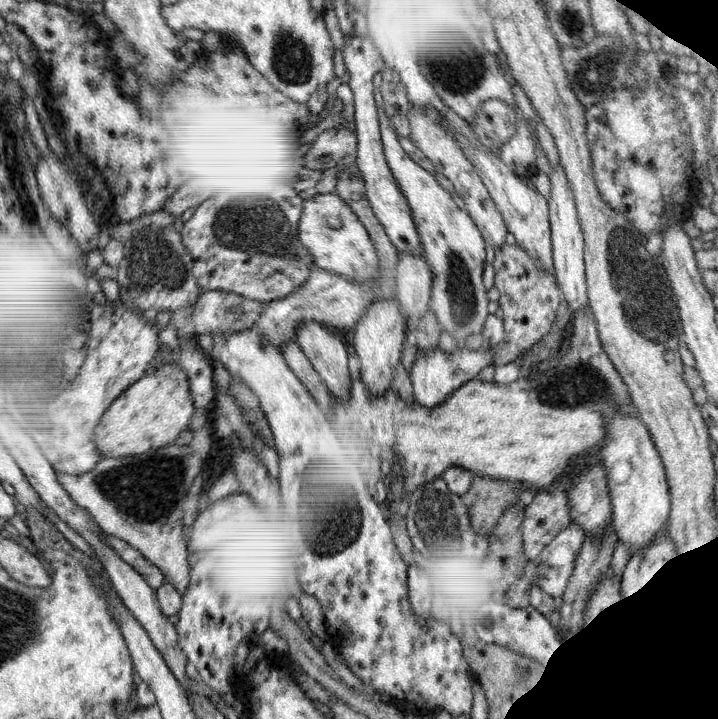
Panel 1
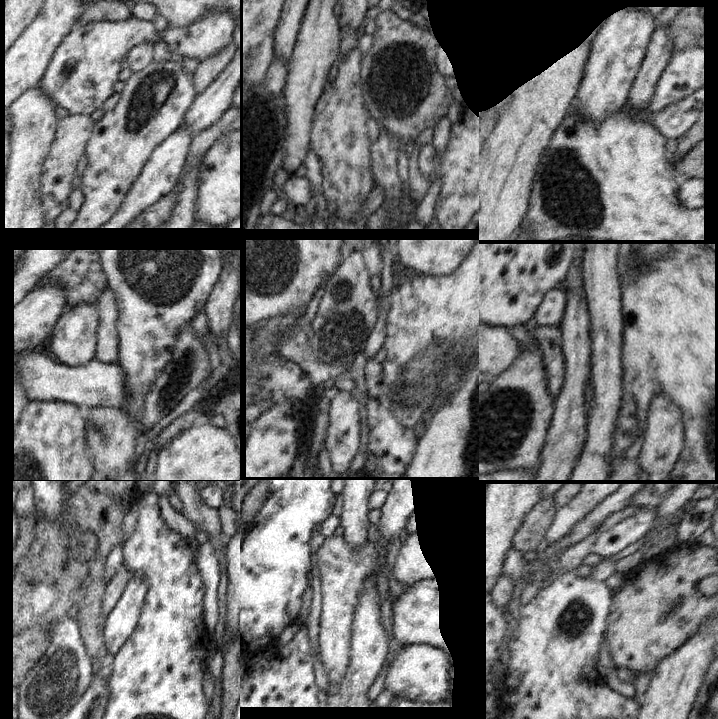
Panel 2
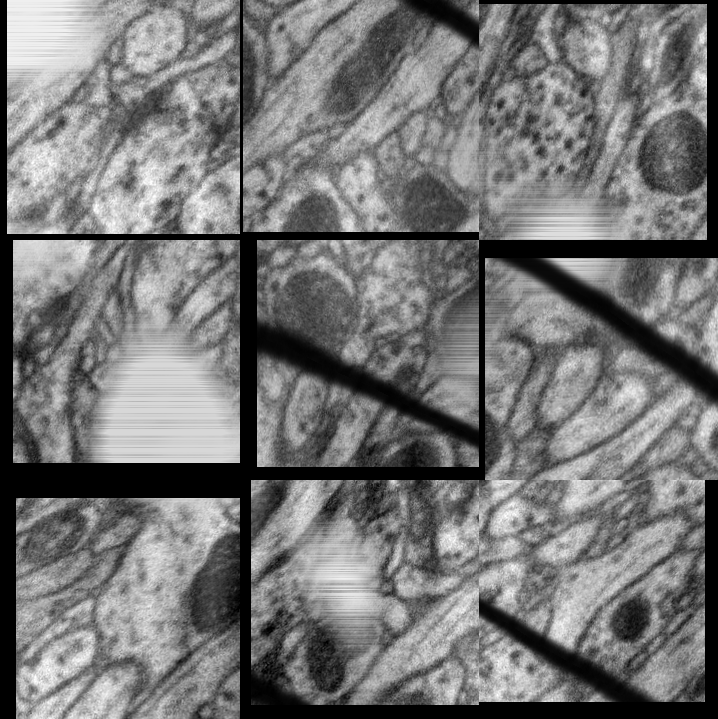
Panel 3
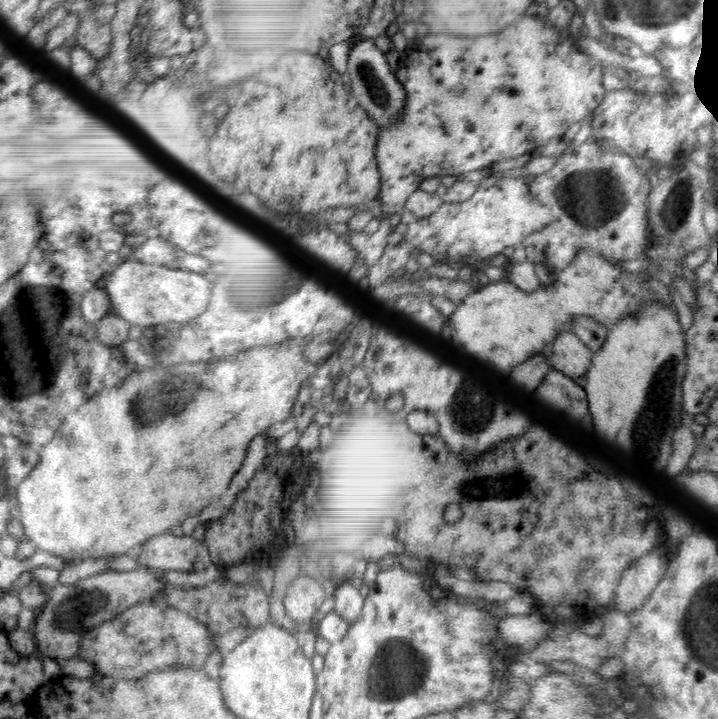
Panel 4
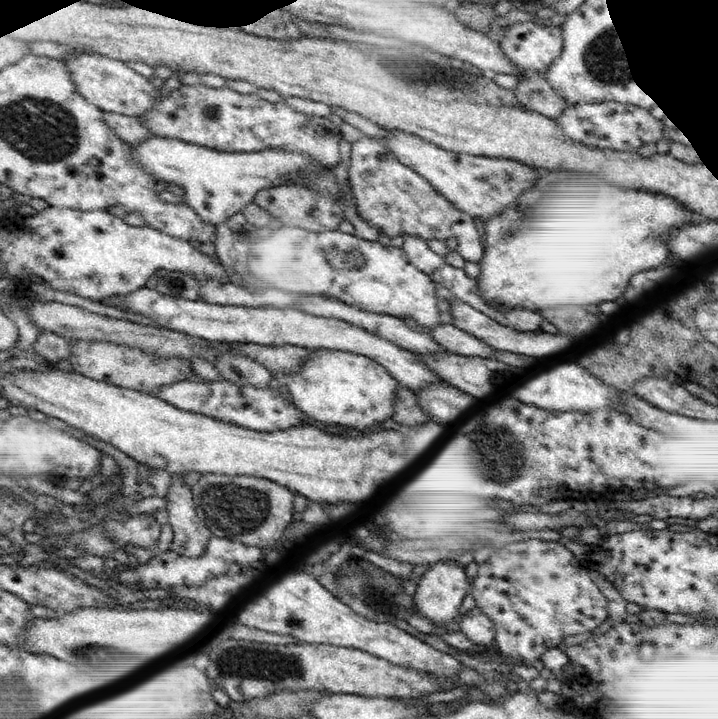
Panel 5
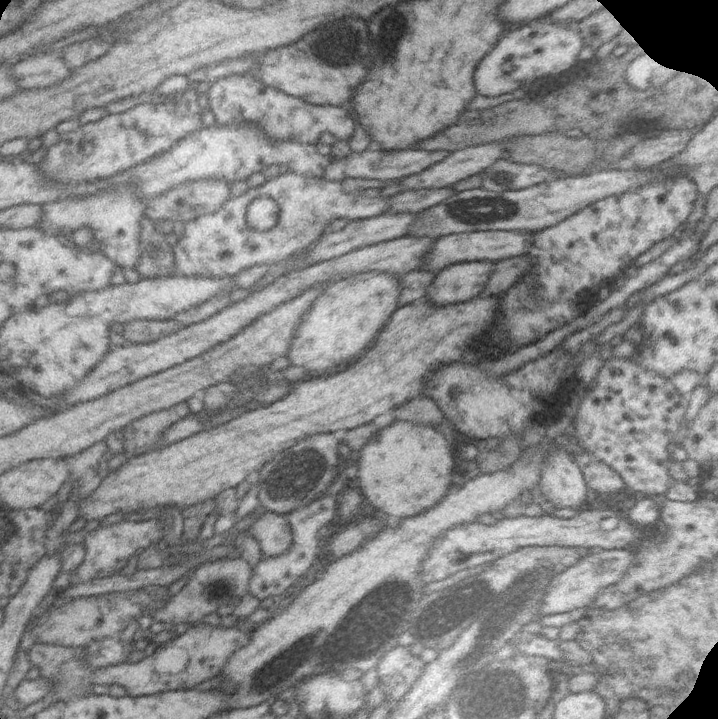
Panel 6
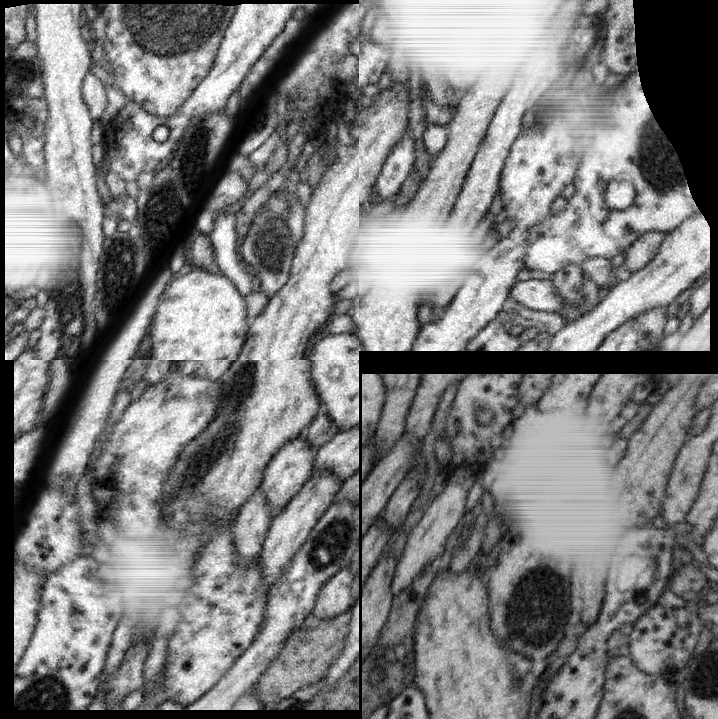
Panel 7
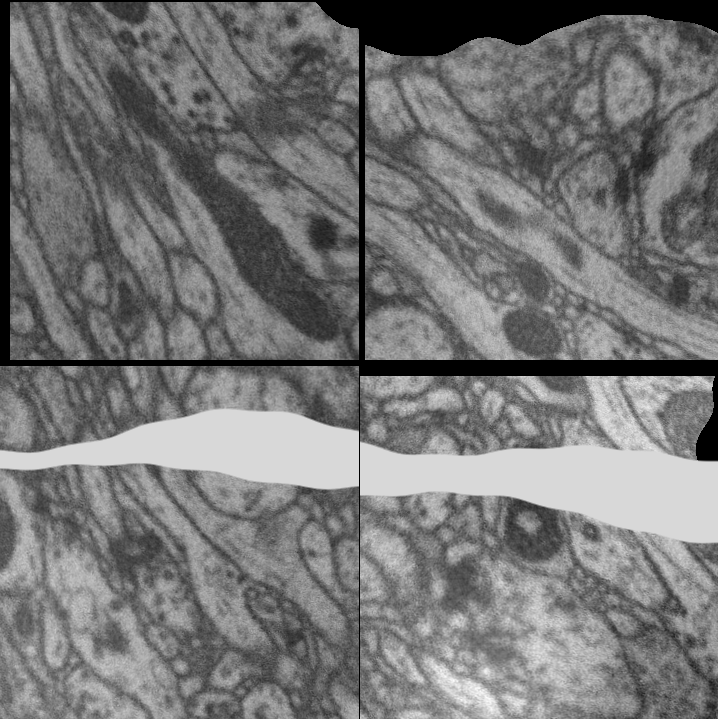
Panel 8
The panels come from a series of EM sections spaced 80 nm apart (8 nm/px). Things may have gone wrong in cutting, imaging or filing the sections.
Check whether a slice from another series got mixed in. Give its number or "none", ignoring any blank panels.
4

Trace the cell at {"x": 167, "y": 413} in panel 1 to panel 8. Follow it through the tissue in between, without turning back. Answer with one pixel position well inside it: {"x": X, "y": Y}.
{"x": 403, "y": 350}

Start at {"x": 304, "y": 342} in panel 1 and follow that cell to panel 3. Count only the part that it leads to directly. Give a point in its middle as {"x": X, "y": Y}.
{"x": 578, "y": 368}

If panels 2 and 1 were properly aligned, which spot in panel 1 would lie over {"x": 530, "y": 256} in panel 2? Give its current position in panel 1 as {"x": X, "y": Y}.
{"x": 205, "y": 622}

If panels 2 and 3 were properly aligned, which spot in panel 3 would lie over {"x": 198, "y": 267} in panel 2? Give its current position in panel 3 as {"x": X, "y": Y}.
{"x": 642, "y": 143}

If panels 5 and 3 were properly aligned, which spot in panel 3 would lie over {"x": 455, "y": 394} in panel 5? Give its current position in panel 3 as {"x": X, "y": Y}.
{"x": 604, "y": 434}

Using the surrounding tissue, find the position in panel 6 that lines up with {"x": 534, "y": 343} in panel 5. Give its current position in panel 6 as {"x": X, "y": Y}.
{"x": 454, "y": 171}

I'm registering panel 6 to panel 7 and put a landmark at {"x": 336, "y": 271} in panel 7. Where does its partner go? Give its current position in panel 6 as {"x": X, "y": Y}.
{"x": 266, "y": 414}

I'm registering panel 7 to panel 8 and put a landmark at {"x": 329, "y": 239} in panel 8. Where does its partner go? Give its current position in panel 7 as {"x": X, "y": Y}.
{"x": 147, "y": 418}

